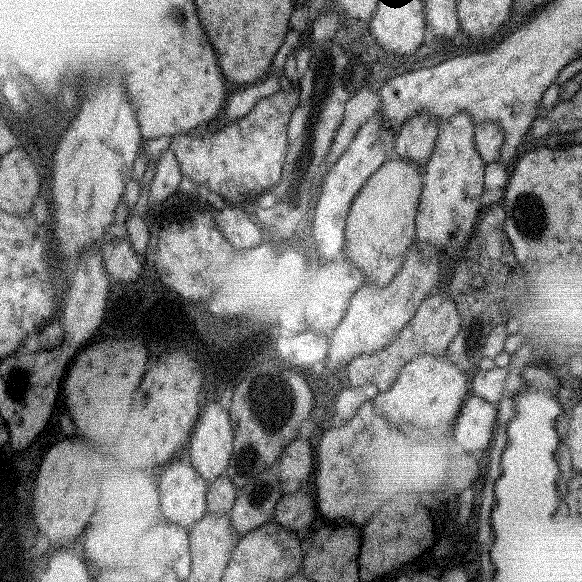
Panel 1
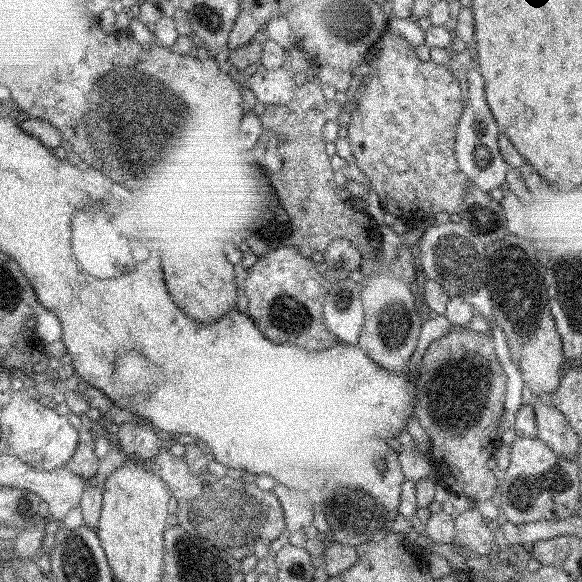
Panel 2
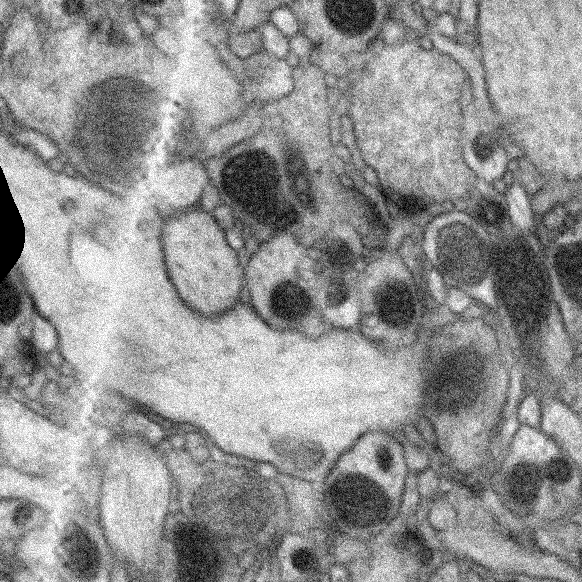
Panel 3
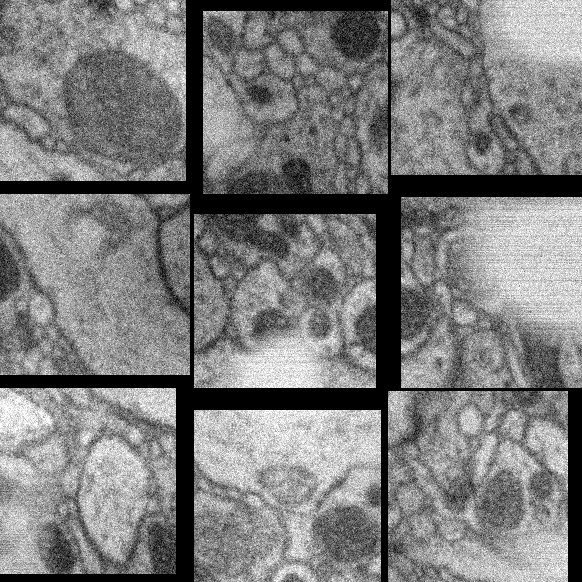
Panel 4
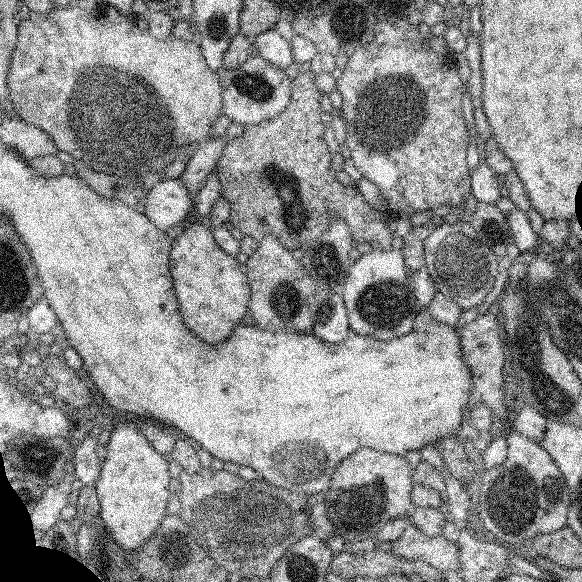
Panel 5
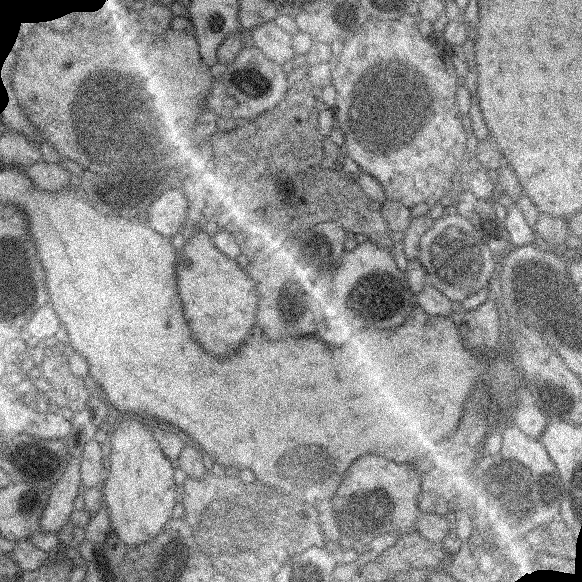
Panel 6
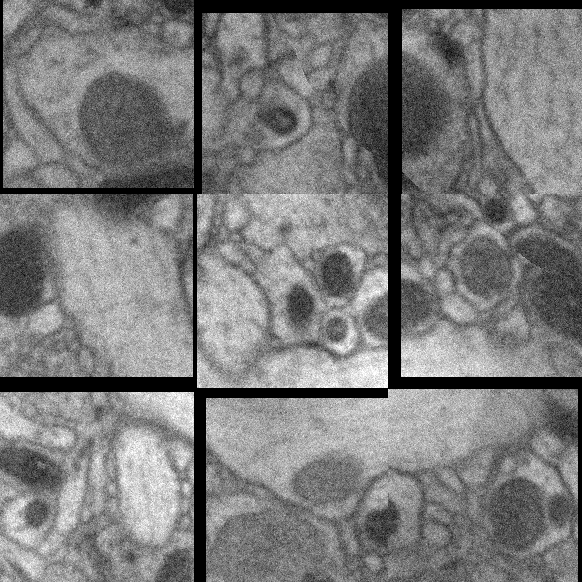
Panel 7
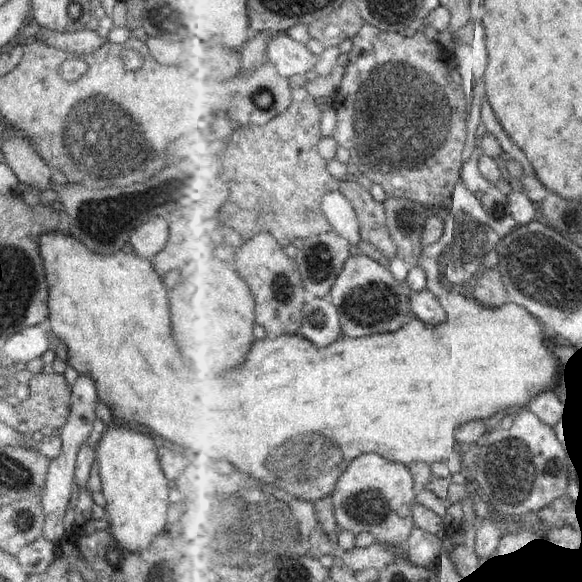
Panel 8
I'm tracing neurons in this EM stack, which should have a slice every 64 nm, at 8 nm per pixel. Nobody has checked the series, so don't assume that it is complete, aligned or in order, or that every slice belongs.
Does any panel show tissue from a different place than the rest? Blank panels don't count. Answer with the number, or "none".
1

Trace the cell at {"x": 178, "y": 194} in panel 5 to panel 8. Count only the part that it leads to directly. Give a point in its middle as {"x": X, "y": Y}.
{"x": 149, "y": 240}

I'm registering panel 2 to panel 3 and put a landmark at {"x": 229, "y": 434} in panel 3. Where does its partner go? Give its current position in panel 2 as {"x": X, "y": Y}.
{"x": 226, "y": 445}

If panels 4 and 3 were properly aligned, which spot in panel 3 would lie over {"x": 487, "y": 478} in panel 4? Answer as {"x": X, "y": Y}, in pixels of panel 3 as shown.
{"x": 505, "y": 465}

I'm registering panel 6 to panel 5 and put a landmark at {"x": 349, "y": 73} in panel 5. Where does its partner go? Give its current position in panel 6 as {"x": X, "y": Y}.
{"x": 344, "y": 66}

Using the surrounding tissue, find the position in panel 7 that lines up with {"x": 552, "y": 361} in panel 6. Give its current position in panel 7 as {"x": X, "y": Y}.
{"x": 581, "y": 371}

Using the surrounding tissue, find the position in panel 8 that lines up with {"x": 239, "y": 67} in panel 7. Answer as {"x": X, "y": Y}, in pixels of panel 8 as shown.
{"x": 212, "y": 43}

